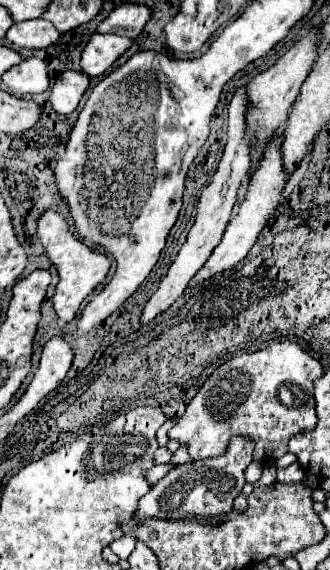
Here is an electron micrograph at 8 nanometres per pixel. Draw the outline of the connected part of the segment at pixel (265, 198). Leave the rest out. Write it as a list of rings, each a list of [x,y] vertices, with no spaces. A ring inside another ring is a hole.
[[[281,134],[275,136],[275,140],[271,140],[271,144],[267,146],[267,152],[263,154],[263,164],[259,164],[259,172],[255,172],[255,176],[251,176],[251,192],[247,192],[247,196],[243,196],[243,204],[237,204],[237,216],[233,216],[229,220],[219,246],[213,250],[211,258],[203,264],[203,268],[195,274],[195,278],[193,278],[195,284],[239,264],[247,256],[251,246],[255,244],[263,226],[267,224],[271,210],[277,206],[277,202],[287,186],[287,180],[283,180],[283,184],[279,184],[279,176],[283,176],[283,172],[279,172],[279,140],[283,140]]]

